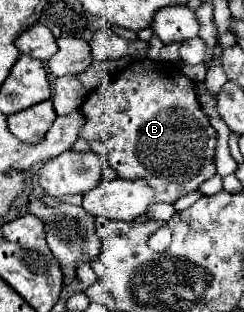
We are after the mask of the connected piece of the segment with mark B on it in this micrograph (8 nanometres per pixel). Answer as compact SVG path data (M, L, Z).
M139 60L131 62L117 78L105 86L99 86L83 102L81 112L85 114L85 126L81 136L85 140L101 140L109 146L111 166L117 170L119 178L125 180L147 180L155 190L153 202L173 204L179 196L195 192L201 182L215 176L215 146L217 132L209 124L207 116L201 112L201 104L195 94L195 84L183 76L177 66L167 62Z

